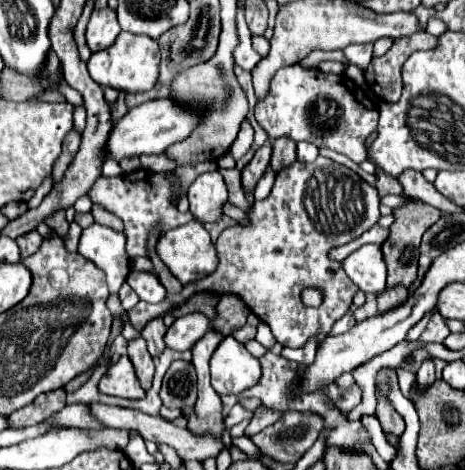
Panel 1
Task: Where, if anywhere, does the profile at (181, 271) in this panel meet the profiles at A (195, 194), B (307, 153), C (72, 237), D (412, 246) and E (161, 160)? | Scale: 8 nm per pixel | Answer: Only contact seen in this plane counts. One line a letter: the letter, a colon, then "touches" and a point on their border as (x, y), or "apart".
A: touches (198, 220)
B: apart
C: apart
D: apart
E: apart

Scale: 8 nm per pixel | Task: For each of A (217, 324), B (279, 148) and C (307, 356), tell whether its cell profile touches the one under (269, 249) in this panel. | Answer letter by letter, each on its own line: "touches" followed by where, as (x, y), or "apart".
A: touches (239, 299)
B: touches (287, 166)
C: touches (303, 344)

